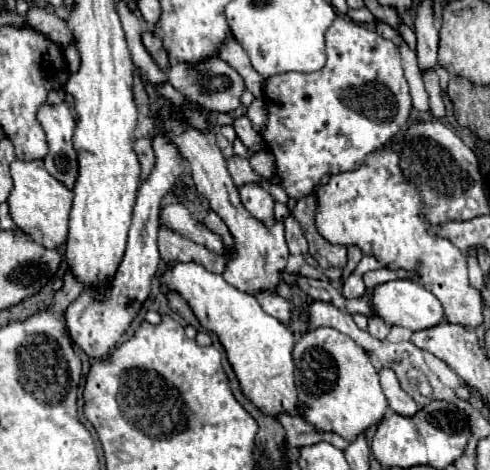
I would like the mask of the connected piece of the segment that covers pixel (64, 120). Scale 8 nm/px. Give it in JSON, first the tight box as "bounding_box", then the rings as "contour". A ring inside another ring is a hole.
{"bounding_box":[37,100,77,190],"contour":[[[63,100],[57,106],[41,106],[37,112],[37,120],[41,122],[47,138],[49,138],[49,154],[47,154],[47,172],[57,178],[61,184],[73,190],[77,180],[77,152],[73,148],[73,132],[75,132],[75,116],[69,104]]]}

